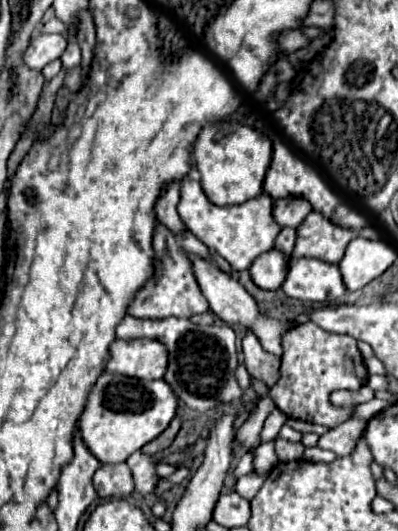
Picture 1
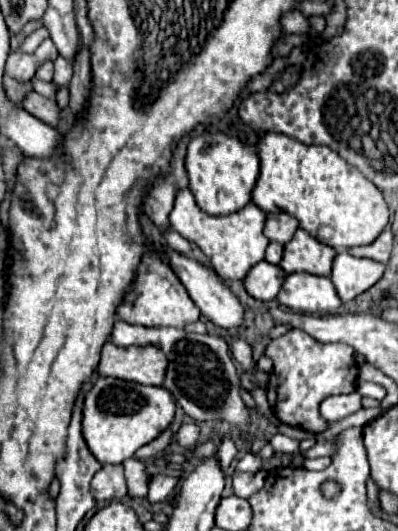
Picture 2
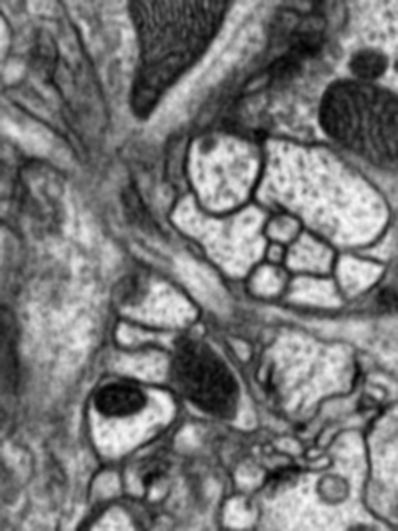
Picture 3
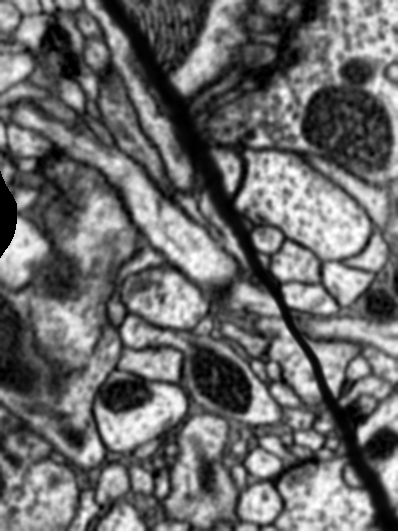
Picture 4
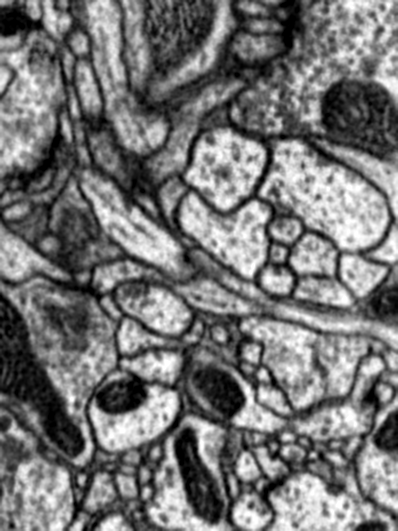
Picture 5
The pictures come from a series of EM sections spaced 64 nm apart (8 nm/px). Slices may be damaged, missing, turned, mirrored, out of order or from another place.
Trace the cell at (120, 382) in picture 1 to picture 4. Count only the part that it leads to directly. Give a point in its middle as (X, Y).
(132, 411)

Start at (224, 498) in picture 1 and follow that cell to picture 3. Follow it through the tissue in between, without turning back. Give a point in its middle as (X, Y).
(239, 514)

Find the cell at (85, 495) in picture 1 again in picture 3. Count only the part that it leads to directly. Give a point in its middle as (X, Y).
(73, 453)

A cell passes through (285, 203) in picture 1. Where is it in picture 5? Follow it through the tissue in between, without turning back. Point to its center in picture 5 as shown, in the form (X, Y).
(283, 230)

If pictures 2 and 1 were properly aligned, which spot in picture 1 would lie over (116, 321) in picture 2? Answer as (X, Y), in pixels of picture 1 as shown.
(121, 315)

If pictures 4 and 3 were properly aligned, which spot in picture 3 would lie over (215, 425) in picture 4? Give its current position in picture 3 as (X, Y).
(204, 431)

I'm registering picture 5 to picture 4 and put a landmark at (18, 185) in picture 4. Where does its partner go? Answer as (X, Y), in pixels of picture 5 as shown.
(1, 194)

